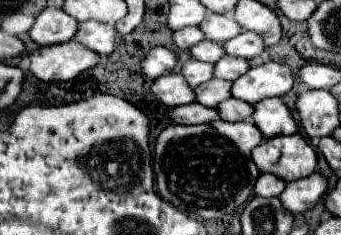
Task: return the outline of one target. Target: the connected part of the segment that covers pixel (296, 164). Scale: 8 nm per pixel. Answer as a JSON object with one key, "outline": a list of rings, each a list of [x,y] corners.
{"outline":[[[298,132],[262,140],[252,150],[252,160],[262,172],[272,172],[286,182],[304,178],[316,170],[316,152]]]}

